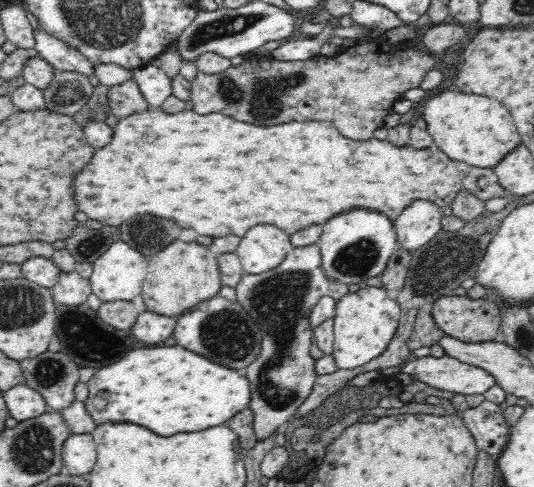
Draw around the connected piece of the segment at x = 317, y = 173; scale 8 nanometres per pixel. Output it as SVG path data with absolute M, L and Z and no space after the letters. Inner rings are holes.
M150 107L145 112L119 118L118 126L113 129L114 139L112 139L112 143L104 149L96 151L92 163L86 165L84 173L80 173L76 177L76 203L78 203L79 211L86 213L89 219L102 221L106 225L120 225L128 221L130 217L134 217L134 215L158 215L158 217L164 217L164 219L172 219L172 221L176 221L178 225L182 225L186 229L192 227L200 236L224 237L224 235L238 235L238 237L242 237L250 227L260 225L260 223L276 225L291 236L292 233L296 233L304 227L322 225L328 219L332 219L334 215L340 215L340 213L356 209L356 207L384 213L386 217L390 217L394 221L402 213L402 209L408 207L416 199L432 201L432 203L436 203L438 208L441 208L451 207L453 200L460 193L470 193L484 203L496 197L510 197L508 196L508 190L504 190L504 187L498 181L498 176L494 173L493 168L470 167L466 163L448 161L448 157L444 157L444 153L440 149L412 149L408 144L404 147L396 147L388 140L377 138L362 141L348 139L338 131L337 126L332 122L292 121L292 123L274 125L274 127L258 127L258 125L248 125L248 123L242 123L242 121L234 121L234 119L222 115L222 113L200 115L194 110L184 109L177 114L167 114L160 108Z

